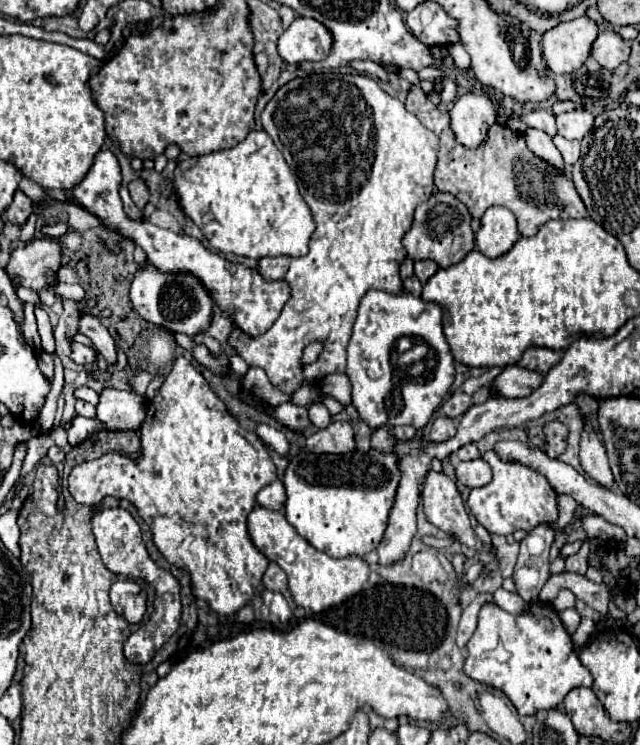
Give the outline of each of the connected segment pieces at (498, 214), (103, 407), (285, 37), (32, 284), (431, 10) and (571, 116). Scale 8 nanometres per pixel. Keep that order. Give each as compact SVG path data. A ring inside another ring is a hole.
M494 205L484 213L480 229L476 233L476 247L486 257L500 257L508 253L518 239L520 239L518 223L510 209Z
M104 387L102 403L96 407L96 417L114 431L136 431L146 417L146 399L138 393Z
M296 17L294 23L280 35L278 53L286 63L322 61L328 57L334 39L326 25L310 19Z
M34 239L12 251L8 275L18 279L18 285L40 291L54 281L62 265L62 247L52 239Z
M434 1L420 3L406 15L406 25L410 31L426 45L452 45L458 43L458 21L450 17L442 5Z
M580 109L580 111L568 111L562 115L556 115L558 135L566 139L582 139L594 125L594 115Z

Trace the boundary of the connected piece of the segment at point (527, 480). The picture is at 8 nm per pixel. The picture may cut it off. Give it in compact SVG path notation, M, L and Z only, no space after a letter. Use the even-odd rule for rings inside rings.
M488 451L482 455L486 463L492 467L492 481L484 487L472 489L468 497L468 507L472 515L478 517L478 523L486 527L490 535L510 535L518 529L532 531L536 525L546 523L546 521L556 521L558 519L558 509L556 509L556 493L542 477L540 473L520 465L520 463L508 463L502 461L494 451Z

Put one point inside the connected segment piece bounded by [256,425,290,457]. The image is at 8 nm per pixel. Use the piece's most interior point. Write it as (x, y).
(276, 440)

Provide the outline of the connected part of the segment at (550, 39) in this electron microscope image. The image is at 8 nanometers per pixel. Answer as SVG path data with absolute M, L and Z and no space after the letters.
M586 15L558 23L542 37L542 53L552 73L572 73L582 67L598 37L598 25Z

